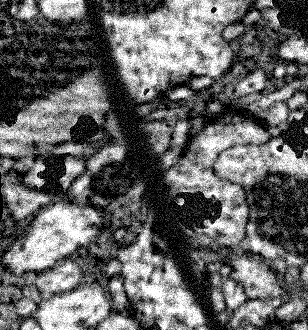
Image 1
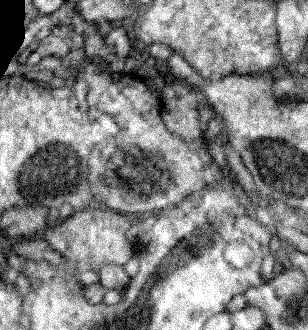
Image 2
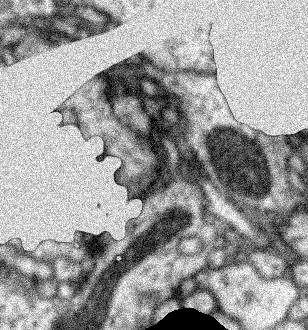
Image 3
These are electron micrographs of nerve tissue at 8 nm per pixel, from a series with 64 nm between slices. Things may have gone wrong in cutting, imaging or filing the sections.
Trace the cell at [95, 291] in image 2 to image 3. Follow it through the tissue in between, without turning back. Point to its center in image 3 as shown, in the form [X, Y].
[47, 290]

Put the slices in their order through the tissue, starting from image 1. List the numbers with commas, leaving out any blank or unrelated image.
1, 3, 2

